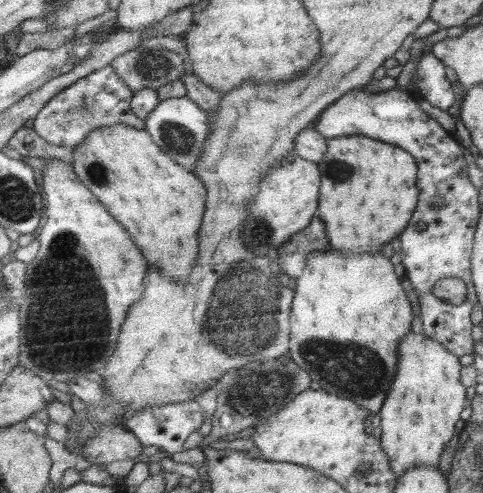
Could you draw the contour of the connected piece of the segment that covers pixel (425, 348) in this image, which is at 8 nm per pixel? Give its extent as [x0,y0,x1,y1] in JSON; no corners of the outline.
[379,331,465,477]

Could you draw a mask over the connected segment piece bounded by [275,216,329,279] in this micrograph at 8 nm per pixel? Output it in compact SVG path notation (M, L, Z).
M312 216L304 229L292 234L277 246L278 258L275 266L278 273L293 279L301 276L301 270L305 268L306 254L315 250L329 250L323 222L318 216Z

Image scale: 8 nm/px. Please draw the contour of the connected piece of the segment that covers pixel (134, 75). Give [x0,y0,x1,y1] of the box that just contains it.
[111,47,185,92]

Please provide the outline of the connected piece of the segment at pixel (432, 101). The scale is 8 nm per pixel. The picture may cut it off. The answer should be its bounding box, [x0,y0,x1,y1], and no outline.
[411,50,454,111]

